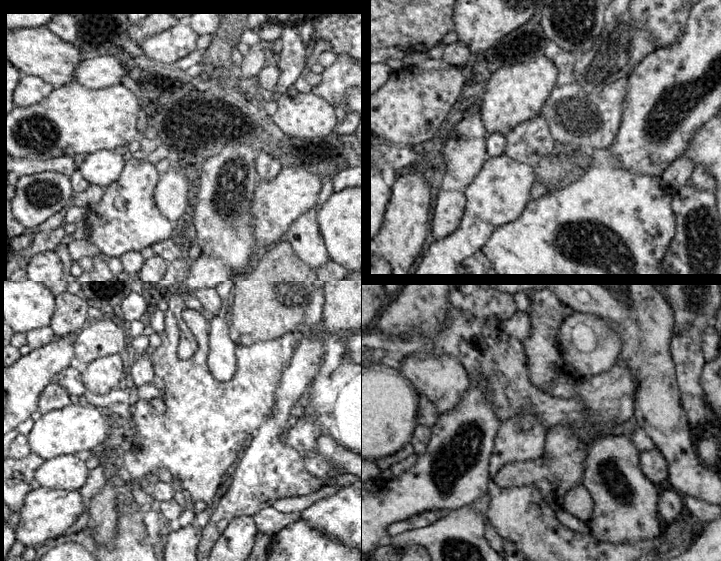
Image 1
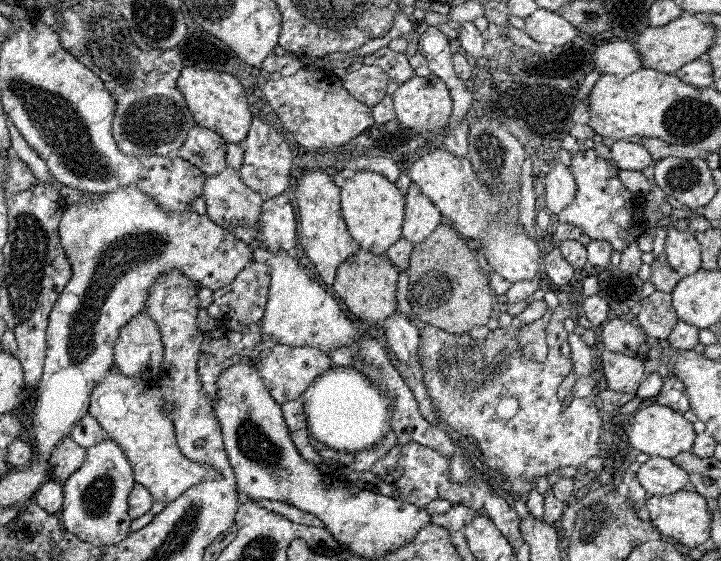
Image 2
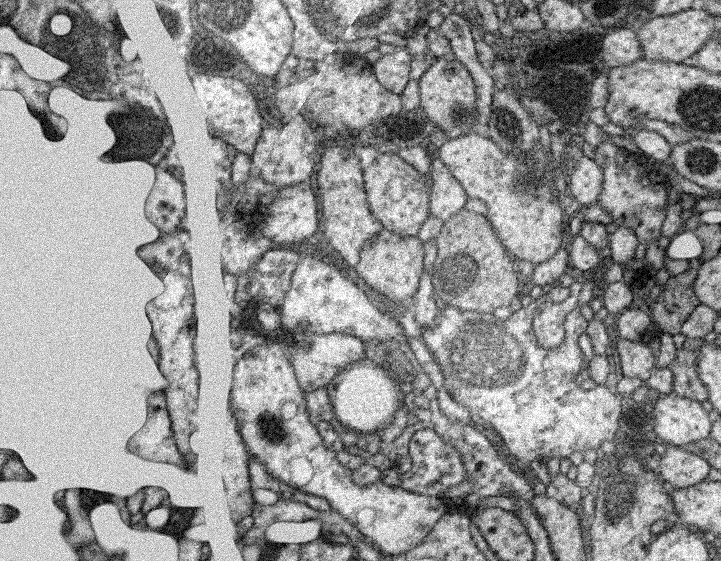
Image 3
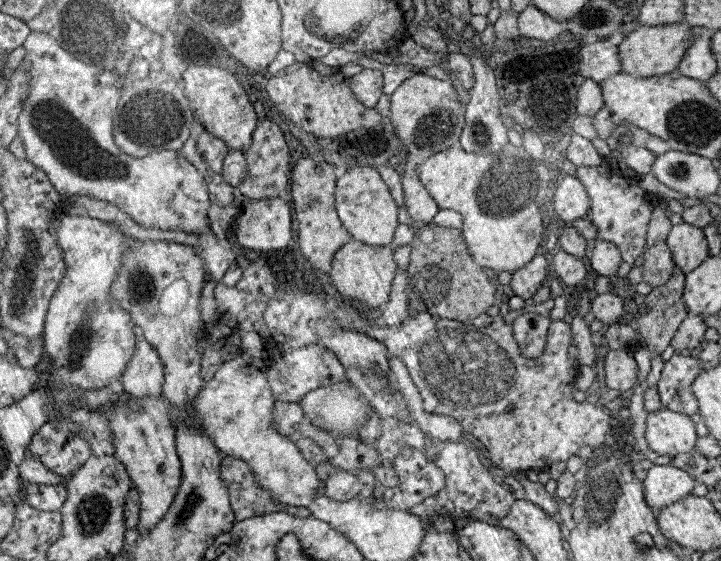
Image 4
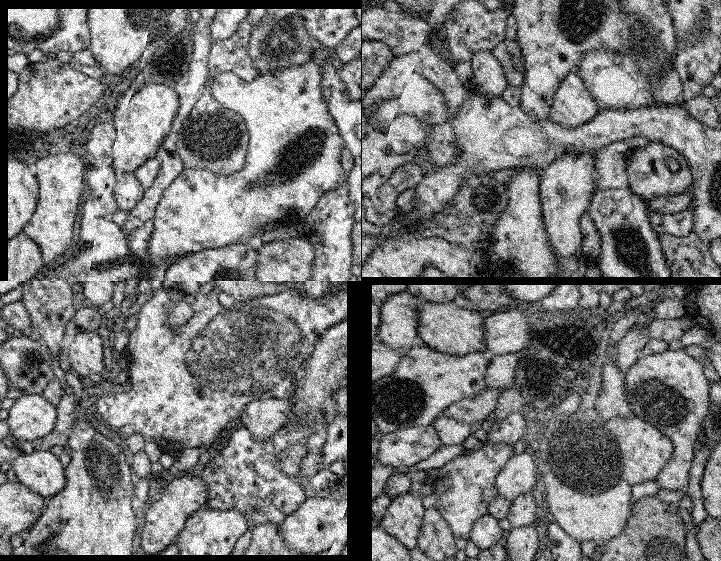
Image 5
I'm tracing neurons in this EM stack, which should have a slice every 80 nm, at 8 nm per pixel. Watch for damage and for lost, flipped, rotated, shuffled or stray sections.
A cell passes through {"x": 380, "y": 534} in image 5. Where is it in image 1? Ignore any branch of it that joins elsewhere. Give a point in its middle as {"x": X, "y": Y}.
{"x": 25, "y": 305}

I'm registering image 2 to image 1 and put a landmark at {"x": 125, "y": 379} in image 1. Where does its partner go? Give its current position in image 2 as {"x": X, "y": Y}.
{"x": 599, "y": 379}

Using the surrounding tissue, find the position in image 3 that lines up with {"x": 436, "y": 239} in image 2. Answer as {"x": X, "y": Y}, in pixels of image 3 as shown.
{"x": 464, "y": 225}

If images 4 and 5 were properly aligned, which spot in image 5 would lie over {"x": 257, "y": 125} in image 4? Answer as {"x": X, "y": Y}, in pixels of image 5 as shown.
{"x": 113, "y": 124}

